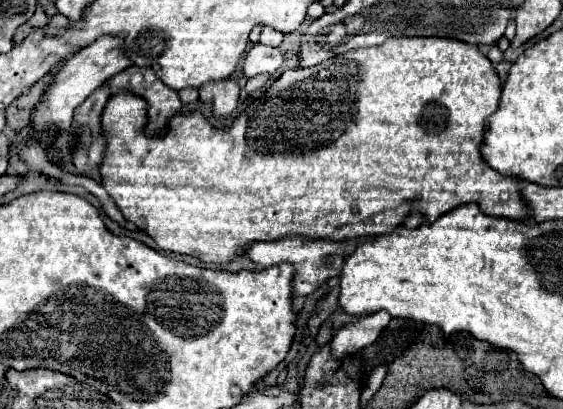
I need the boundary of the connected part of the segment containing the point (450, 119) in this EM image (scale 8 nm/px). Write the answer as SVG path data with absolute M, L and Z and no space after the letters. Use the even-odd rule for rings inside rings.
M390 37L378 47L350 49L344 55L336 55L330 61L314 65L314 69L306 67L284 71L280 79L266 89L266 93L262 93L246 107L240 117L236 117L230 129L216 129L214 125L210 125L208 117L202 115L202 111L184 111L174 117L174 127L162 139L150 139L142 133L142 127L146 123L146 103L142 103L140 97L122 91L108 101L102 113L102 127L108 139L104 161L100 167L102 185L120 207L122 215L128 221L136 223L138 229L146 231L160 249L192 255L204 263L228 263L232 257L242 253L242 245L250 245L250 241L276 241L282 237L352 241L364 235L386 233L404 223L412 207L428 217L428 221L434 221L436 217L448 213L458 205L478 203L488 215L524 221L526 215L532 215L532 209L526 207L526 201L520 193L520 179L490 169L480 151L486 133L486 117L496 111L500 93L502 81L492 61L484 53L480 53L478 47L446 37Z

